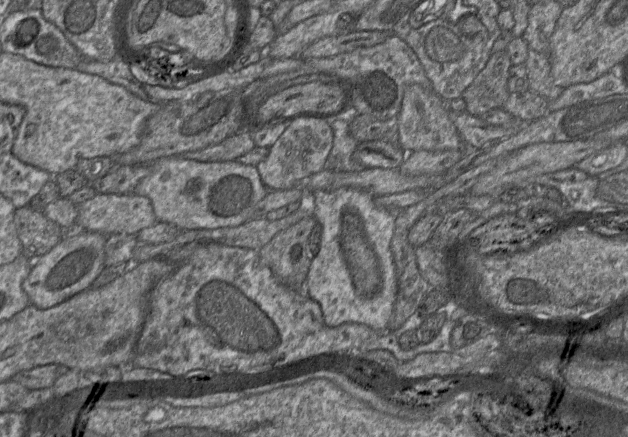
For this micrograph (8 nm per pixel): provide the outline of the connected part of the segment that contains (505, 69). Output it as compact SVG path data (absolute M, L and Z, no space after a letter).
M506 50L491 53L485 67L463 92L466 113L480 117L503 107L510 94L508 79L511 67Z

